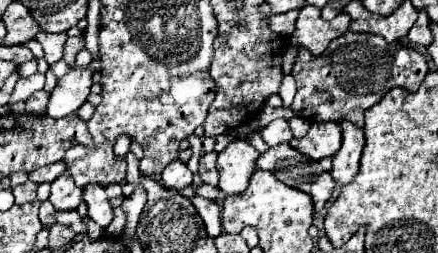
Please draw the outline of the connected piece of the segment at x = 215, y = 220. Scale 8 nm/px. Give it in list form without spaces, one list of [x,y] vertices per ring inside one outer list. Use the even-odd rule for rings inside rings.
[[[199,195],[191,197],[191,203],[195,205],[197,213],[201,215],[203,223],[205,223],[205,227],[207,227],[207,233],[209,233],[211,237],[221,235],[221,207],[219,207],[219,203],[209,201],[209,199],[203,199],[203,197],[199,197]]]

